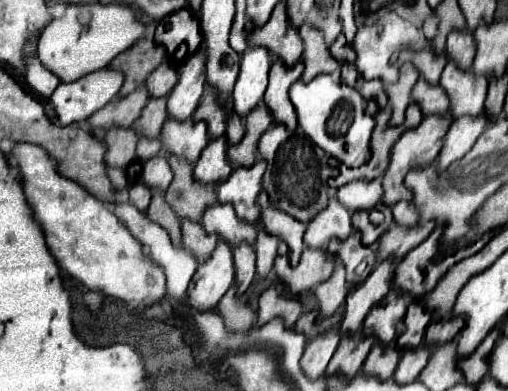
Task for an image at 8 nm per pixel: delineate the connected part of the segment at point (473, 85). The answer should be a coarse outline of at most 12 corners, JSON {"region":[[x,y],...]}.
{"region":[[448,60],[440,86],[454,118],[482,112],[486,76]]}

